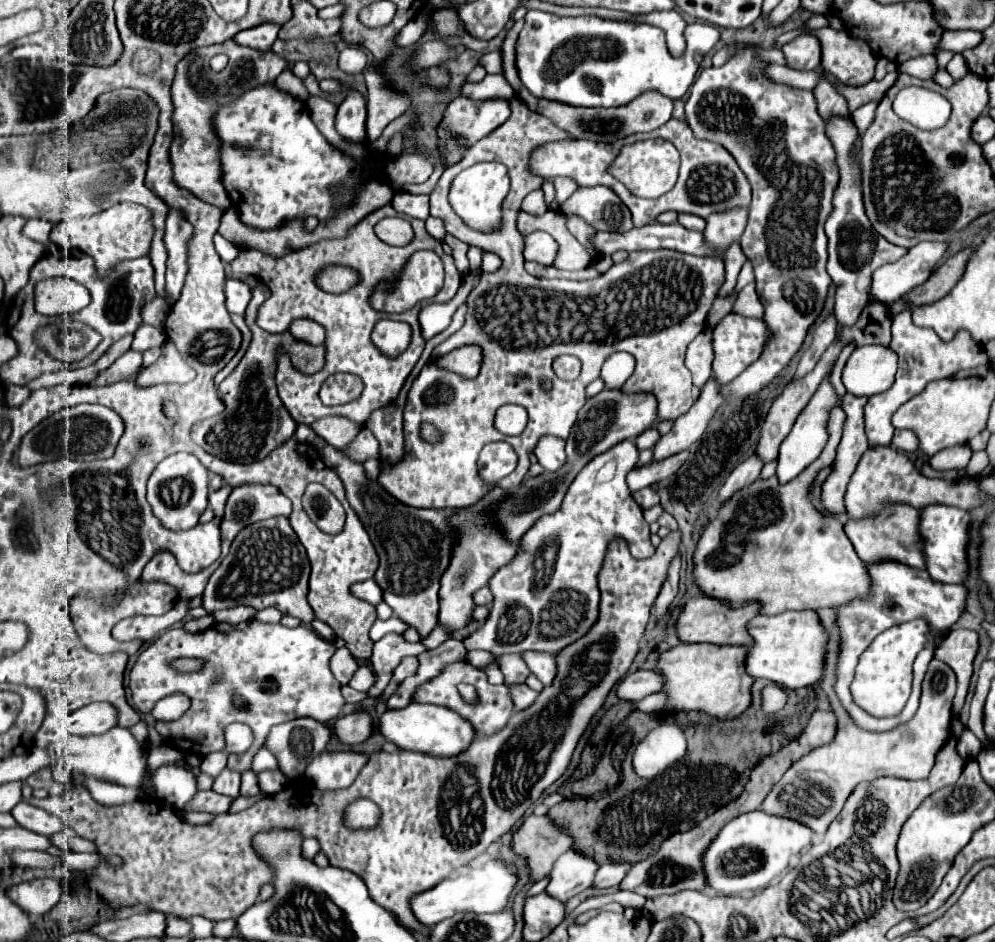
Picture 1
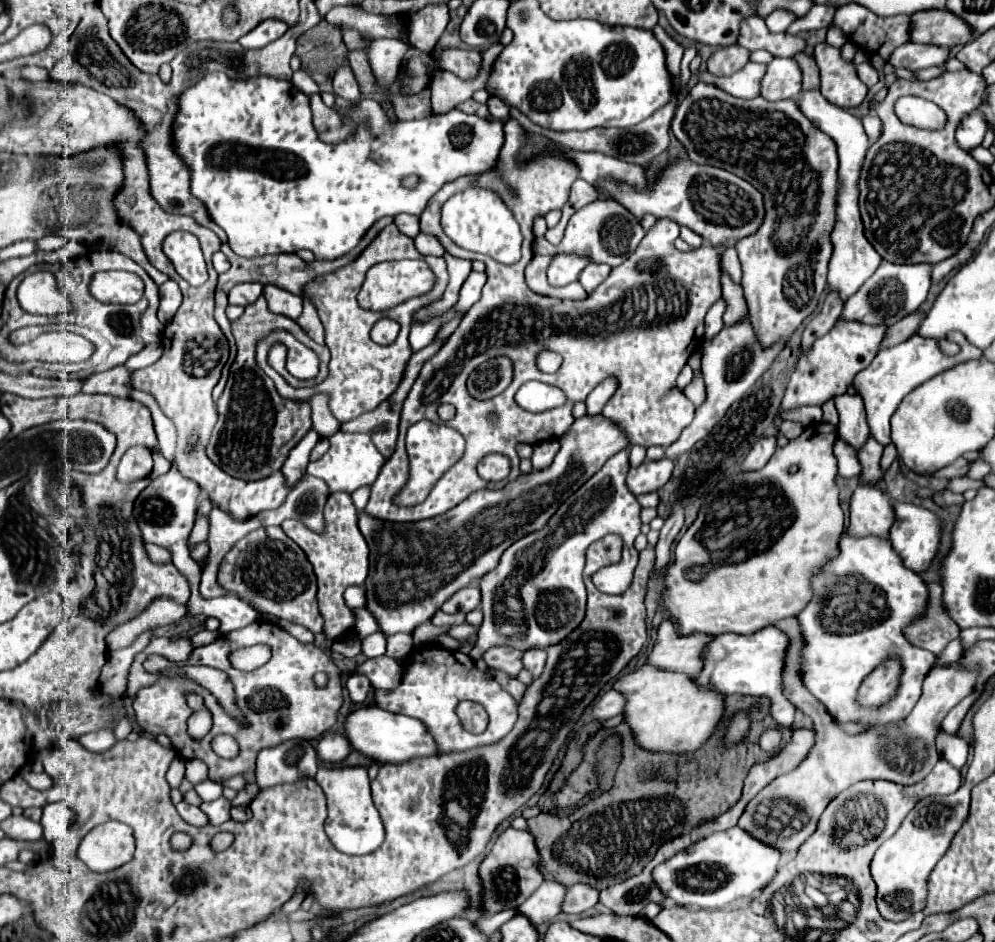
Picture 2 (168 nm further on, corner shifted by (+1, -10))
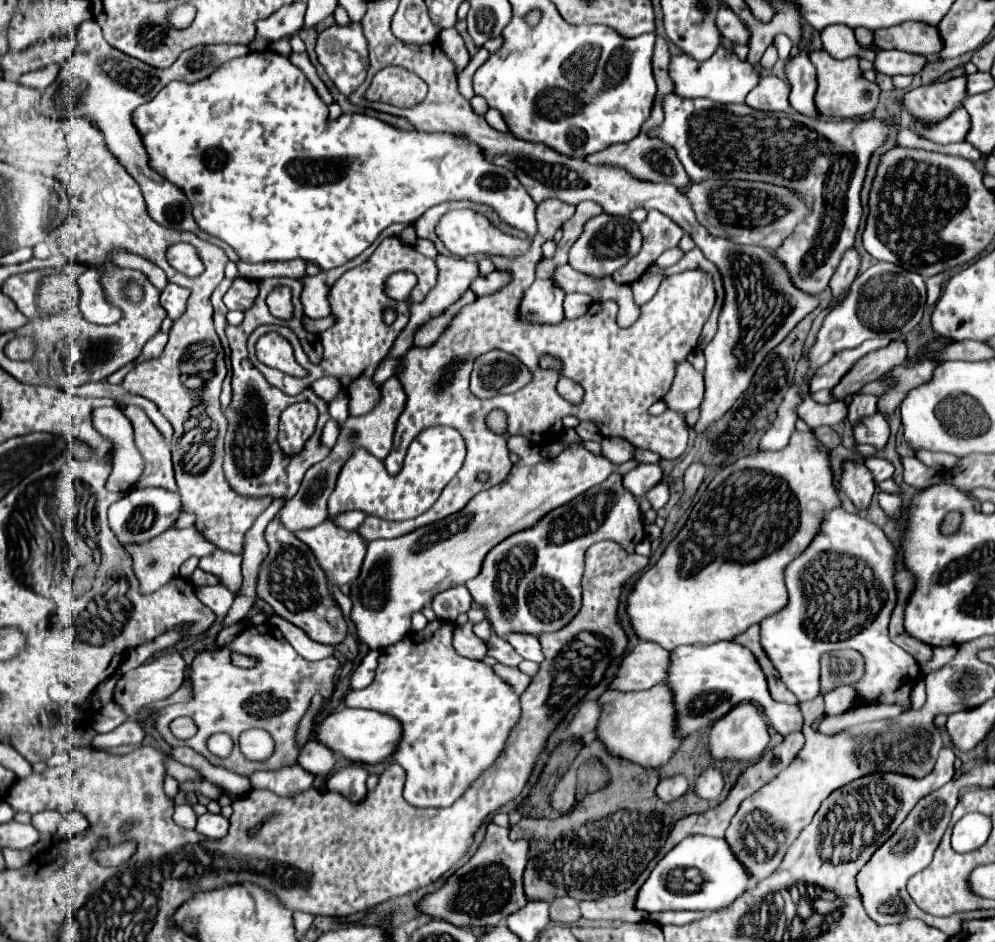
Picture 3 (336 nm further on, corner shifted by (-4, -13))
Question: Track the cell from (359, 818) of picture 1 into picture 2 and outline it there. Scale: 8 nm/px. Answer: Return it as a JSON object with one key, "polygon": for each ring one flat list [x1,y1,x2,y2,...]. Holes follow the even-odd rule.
{"polygon":[[318,768,314,780,322,786,327,800,325,831,336,850,344,854,370,854,384,842,382,818,370,798,366,768]]}

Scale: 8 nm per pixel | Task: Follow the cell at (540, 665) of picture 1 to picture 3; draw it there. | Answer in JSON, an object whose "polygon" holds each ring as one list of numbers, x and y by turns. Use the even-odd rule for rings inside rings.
{"polygon":[[507,633,505,639,513,645,513,649,523,659,529,659,529,661,535,661,535,663,543,661,543,651,541,651,541,645,539,645,535,635,529,635,529,633]]}

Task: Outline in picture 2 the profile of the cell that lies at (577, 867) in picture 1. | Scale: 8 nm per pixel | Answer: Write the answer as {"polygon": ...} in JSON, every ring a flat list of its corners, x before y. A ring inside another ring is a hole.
{"polygon":[[546,880,522,906,518,906,518,912,530,918,536,926,540,926,562,912,566,890,568,886,562,886,554,880]]}

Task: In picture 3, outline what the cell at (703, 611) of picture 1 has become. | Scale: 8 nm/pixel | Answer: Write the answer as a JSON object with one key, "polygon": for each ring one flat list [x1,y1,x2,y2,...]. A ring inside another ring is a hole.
{"polygon":[[637,643,631,647,619,667,615,677,609,681,607,689,615,691,641,691,659,685,667,677,669,651,653,643]]}

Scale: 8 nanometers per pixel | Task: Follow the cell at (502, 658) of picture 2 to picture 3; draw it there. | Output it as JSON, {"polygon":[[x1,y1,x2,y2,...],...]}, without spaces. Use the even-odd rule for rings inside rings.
{"polygon":[[491,635,491,639,487,641,487,655,495,657,499,663,511,665,511,667,517,667,523,661,523,657,519,657,519,653,515,653,515,649,499,635]]}

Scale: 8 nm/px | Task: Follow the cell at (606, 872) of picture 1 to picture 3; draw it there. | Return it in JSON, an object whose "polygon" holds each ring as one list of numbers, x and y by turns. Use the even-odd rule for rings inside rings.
{"polygon":[[561,897,561,899,555,899,551,905,549,905,549,917,553,923,563,923,563,925,571,925,571,923,577,923,579,921,579,903,571,897]]}

